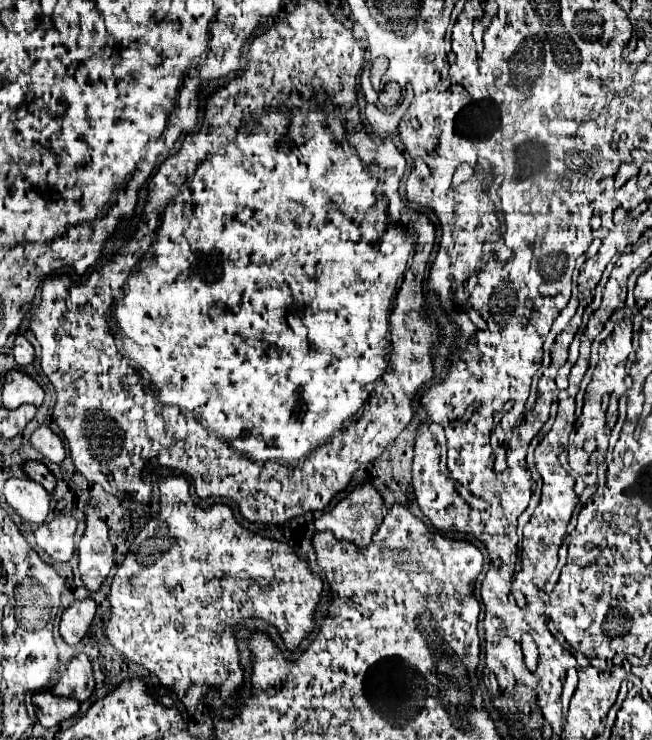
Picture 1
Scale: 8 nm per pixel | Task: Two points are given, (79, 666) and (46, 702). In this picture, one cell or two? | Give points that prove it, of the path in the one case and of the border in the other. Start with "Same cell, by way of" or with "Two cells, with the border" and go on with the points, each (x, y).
Two cells, with the border (48, 689), (53, 694), (55, 694), (55, 696), (74, 699), (74, 701), (80, 703)

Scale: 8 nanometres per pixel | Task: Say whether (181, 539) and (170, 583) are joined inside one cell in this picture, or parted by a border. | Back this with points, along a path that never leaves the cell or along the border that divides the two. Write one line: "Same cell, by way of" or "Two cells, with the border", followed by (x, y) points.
Same cell, by way of (185, 570)

